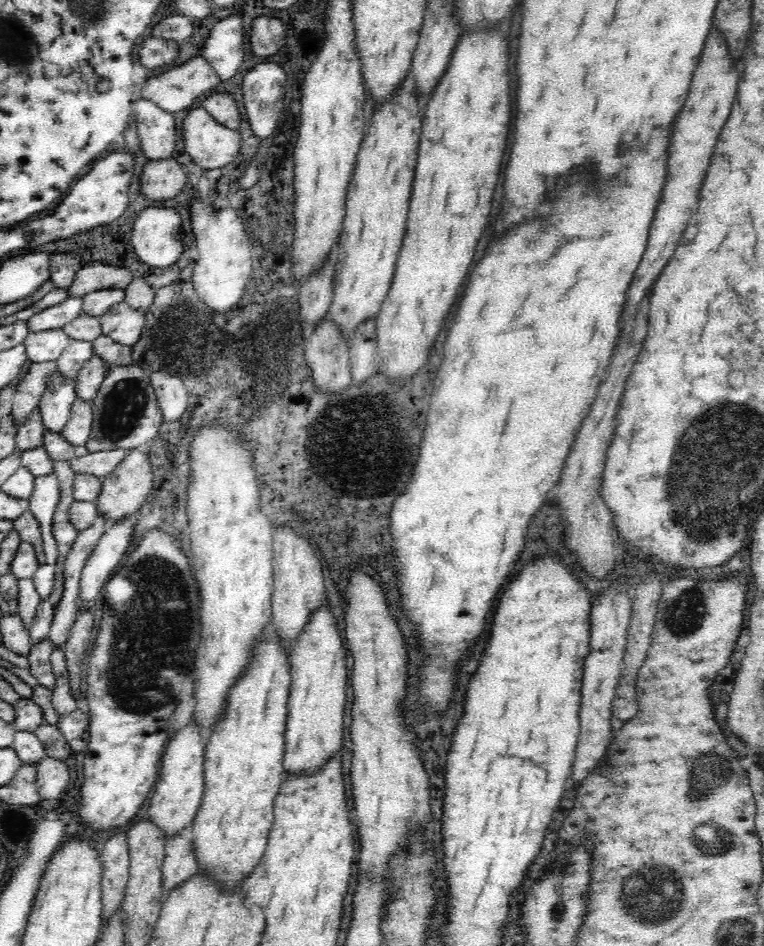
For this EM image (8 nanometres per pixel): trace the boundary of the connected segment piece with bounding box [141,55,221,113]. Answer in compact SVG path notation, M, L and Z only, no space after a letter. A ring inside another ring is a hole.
M198 55L184 62L178 68L172 68L158 76L148 78L141 94L146 100L151 100L166 112L180 112L180 110L191 109L194 102L198 102L198 98L202 94L208 94L220 84L221 80L218 77L216 69L206 61L204 57Z

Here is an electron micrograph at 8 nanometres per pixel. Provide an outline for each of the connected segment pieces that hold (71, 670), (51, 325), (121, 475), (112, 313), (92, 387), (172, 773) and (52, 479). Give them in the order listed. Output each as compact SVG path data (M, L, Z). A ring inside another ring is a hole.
M81 607L69 638L63 645L72 697L78 700L78 702L87 695L85 681L82 679L82 662L87 657L86 652L90 648L94 622L96 620L94 620L94 614L90 609Z
M68 298L52 308L34 314L26 320L31 331L62 329L83 313L83 298Z
M148 446L136 447L127 451L124 460L116 468L101 479L102 490L98 496L97 509L100 515L107 518L110 525L128 515L134 514L142 506L148 492L152 488L152 463L150 463Z
M124 301L114 304L108 312L99 317L102 334L124 346L132 346L140 340L146 322L141 311L134 310Z
M92 356L76 378L76 396L78 399L91 401L102 384L102 380L106 378L108 370L111 366L108 362L103 361L99 356Z
M190 721L179 731L172 731L162 758L159 777L155 784L154 794L150 798L149 820L157 826L158 832L168 841L178 836L187 826L193 824L205 789L205 746L203 735L197 732Z
M54 473L48 476L35 477L34 490L29 498L29 511L38 524L43 540L46 564L55 566L58 558L58 547L52 532L52 518L60 500L60 483Z

